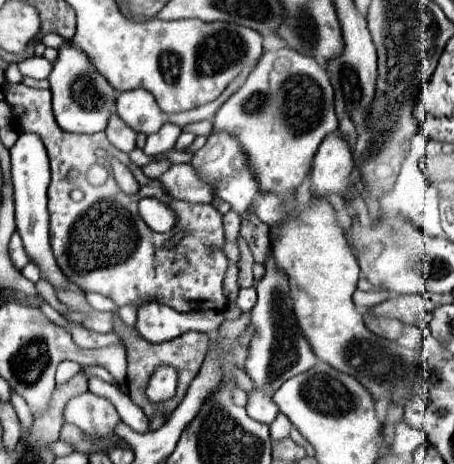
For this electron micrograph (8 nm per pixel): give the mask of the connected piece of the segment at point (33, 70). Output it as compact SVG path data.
M30 57L26 61L22 61L20 65L20 71L24 77L34 77L34 79L48 79L50 75L50 67L52 63L44 57Z

